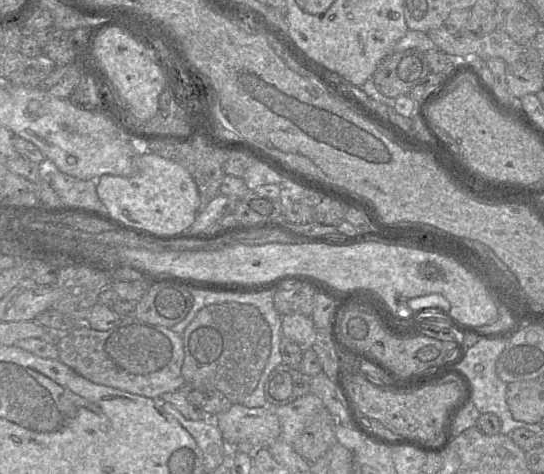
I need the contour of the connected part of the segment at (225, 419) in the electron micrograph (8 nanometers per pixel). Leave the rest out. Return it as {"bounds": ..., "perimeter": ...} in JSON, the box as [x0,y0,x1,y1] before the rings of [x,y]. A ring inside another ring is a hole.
{"bounds":[207,403,281,455],"perimeter":[[[236,403],[207,417],[216,424],[229,448],[252,455],[254,450],[267,447],[281,433],[279,418],[269,406],[250,408]]]}

